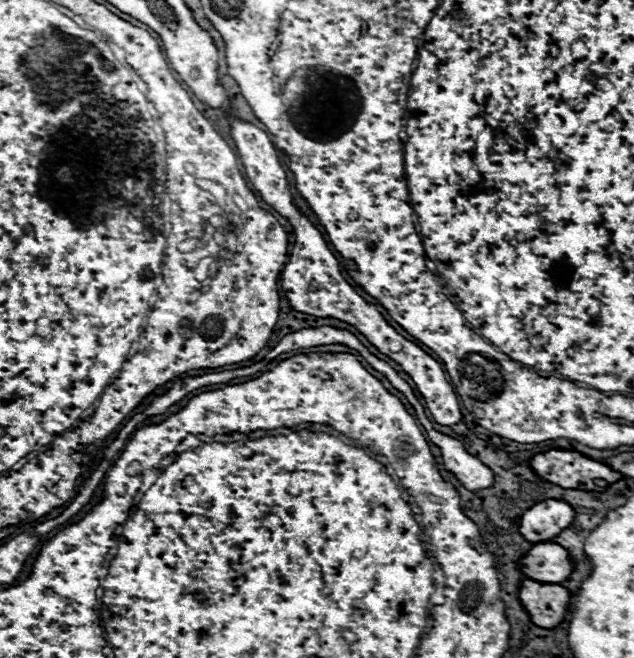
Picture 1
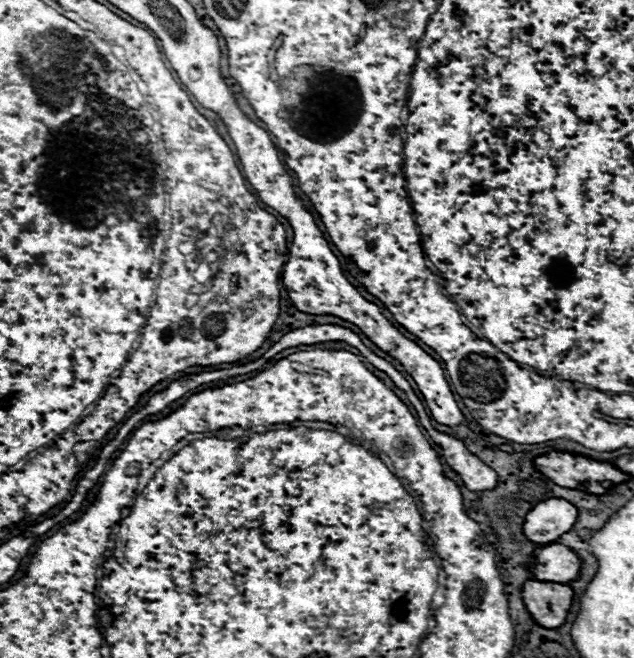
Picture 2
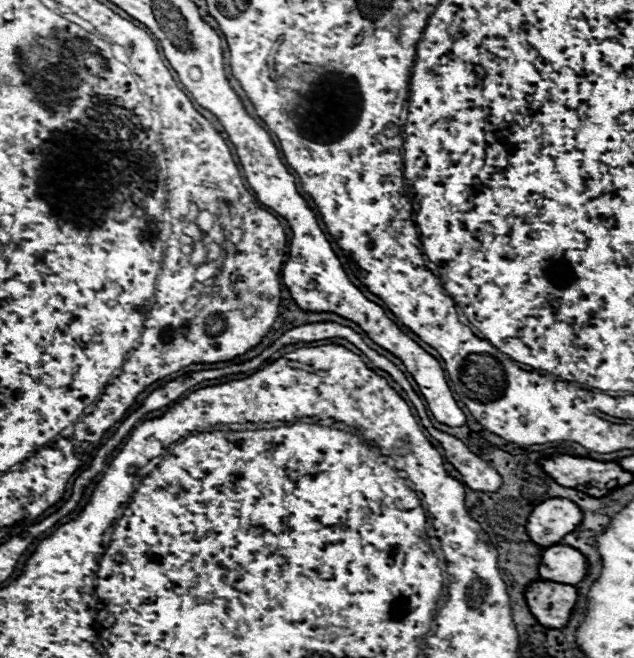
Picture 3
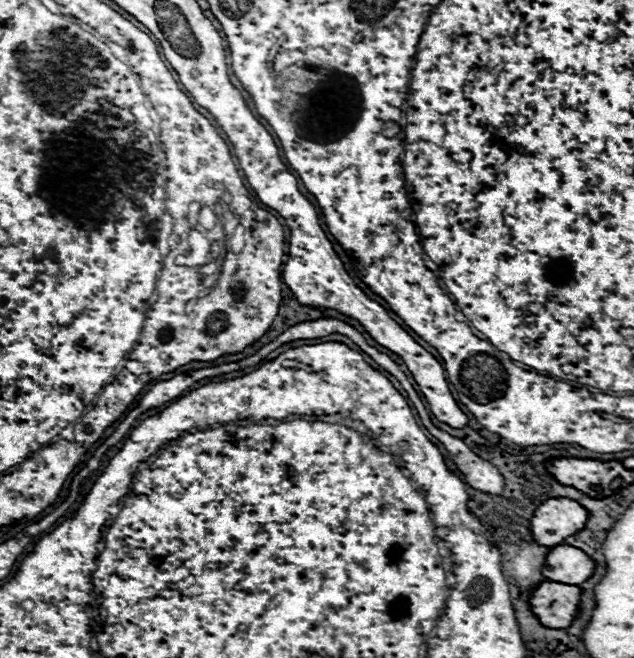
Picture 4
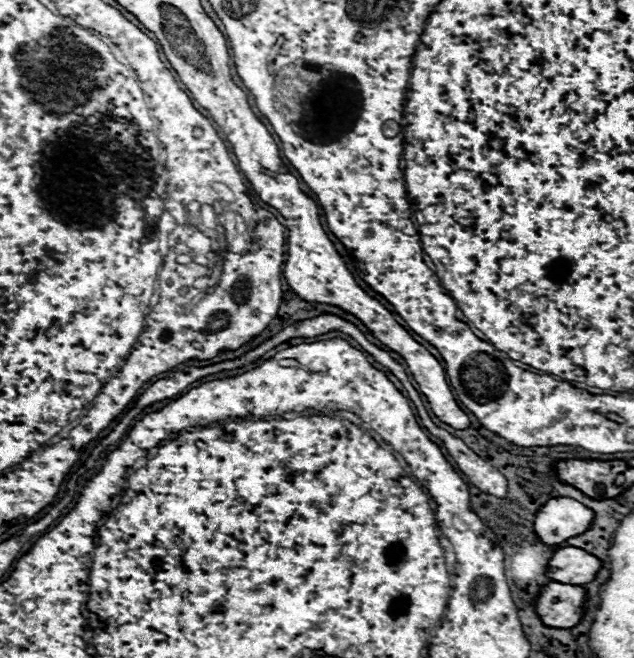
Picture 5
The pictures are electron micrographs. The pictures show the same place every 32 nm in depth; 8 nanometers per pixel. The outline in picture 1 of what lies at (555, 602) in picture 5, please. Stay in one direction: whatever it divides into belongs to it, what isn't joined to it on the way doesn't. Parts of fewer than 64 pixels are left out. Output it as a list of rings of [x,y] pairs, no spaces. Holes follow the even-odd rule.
[[[524,580],[520,584],[520,602],[536,626],[556,628],[570,604],[570,590],[560,584]]]

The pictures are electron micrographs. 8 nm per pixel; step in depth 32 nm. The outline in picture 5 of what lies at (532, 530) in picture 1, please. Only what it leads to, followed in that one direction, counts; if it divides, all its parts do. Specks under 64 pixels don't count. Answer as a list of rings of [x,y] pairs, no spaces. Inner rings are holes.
[[[552,498],[538,510],[536,520],[534,520],[534,532],[536,532],[536,536],[540,540],[554,546],[554,544],[566,542],[572,536],[584,534],[590,528],[592,520],[594,520],[594,512],[588,510],[584,504],[580,504],[580,502],[572,500],[572,498]]]

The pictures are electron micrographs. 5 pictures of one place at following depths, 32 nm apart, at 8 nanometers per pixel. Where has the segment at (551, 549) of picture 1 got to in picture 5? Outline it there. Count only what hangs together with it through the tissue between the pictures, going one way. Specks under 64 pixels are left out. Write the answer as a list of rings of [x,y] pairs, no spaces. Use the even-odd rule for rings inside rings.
[[[568,546],[554,552],[548,566],[548,576],[562,584],[586,584],[594,580],[600,568],[602,562],[596,556],[582,548]]]

